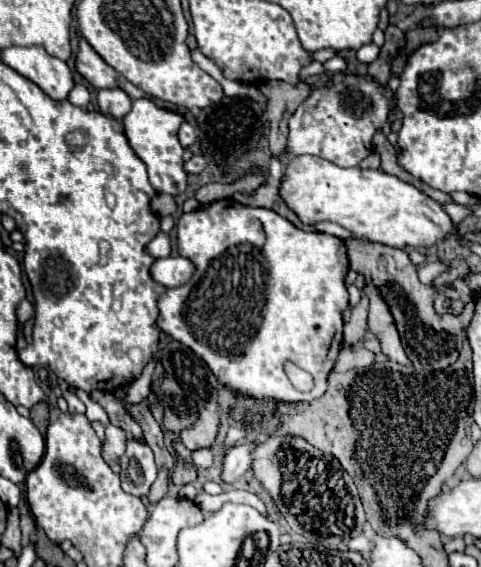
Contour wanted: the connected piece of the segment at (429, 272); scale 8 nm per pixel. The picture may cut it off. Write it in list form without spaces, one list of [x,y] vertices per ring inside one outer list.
[[[434,262],[434,264],[424,264],[420,270],[418,270],[418,276],[420,276],[420,282],[424,284],[430,284],[440,272],[444,272],[446,266],[442,262]]]

